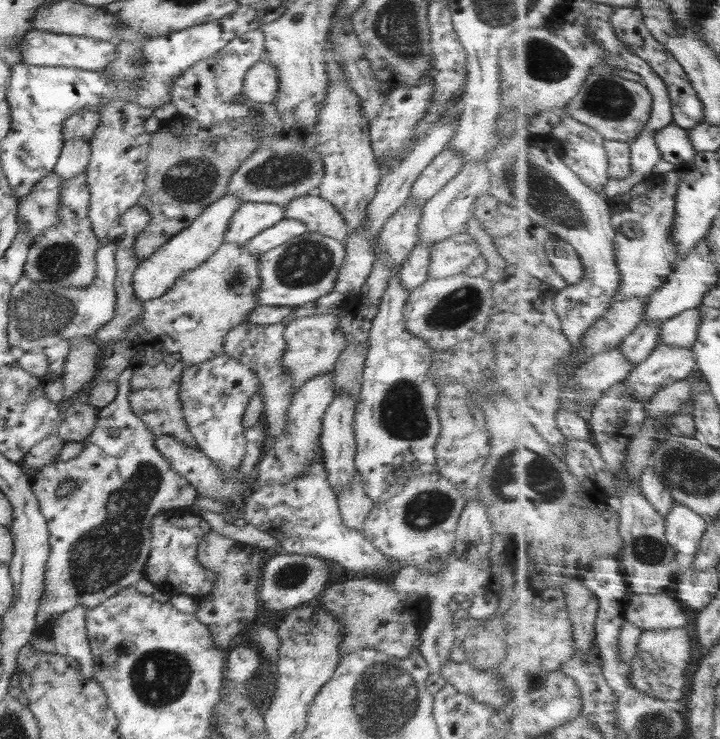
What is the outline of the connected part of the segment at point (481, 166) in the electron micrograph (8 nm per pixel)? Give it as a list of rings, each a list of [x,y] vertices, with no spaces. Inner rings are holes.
[[[485,160],[468,162],[458,171],[458,174],[434,197],[422,207],[421,221],[418,223],[419,242],[431,246],[441,240],[446,240],[455,234],[467,232],[467,222],[473,217],[476,200],[488,194],[490,190],[490,171],[485,167]]]

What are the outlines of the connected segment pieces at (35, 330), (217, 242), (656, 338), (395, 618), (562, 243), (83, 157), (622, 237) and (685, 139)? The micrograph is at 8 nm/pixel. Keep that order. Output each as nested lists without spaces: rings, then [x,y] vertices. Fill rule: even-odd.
[[[115,240],[99,242],[95,261],[97,275],[92,284],[83,288],[66,288],[58,282],[35,282],[23,273],[20,280],[11,288],[7,338],[10,348],[23,351],[34,351],[36,338],[44,340],[48,336],[56,336],[56,340],[92,337],[111,318],[115,317],[117,296],[115,293],[115,276],[117,273],[114,254]]]
[[[230,195],[216,200],[212,205],[206,206],[190,223],[190,226],[177,232],[173,237],[170,237],[168,242],[159,246],[154,254],[140,261],[131,282],[135,296],[142,302],[146,302],[166,294],[177,278],[189,270],[194,270],[207,258],[210,258],[210,255],[214,254],[214,251],[223,244],[230,217],[233,217],[234,211],[242,204],[244,202],[240,201],[238,197]]]
[[[643,320],[621,345],[621,351],[634,363],[644,362],[662,343],[664,320]]]
[[[372,577],[328,585],[313,602],[313,605],[316,608],[326,609],[332,617],[339,620],[343,632],[342,642],[339,646],[341,658],[345,654],[359,652],[363,648],[375,648],[388,656],[406,658],[421,643],[422,630],[416,628],[417,622],[409,620],[410,614],[426,614],[424,612],[426,604],[416,602],[422,606],[414,606],[414,610],[422,610],[422,612],[405,613],[405,603],[406,601],[398,599],[398,593],[393,588],[391,578]]]
[[[552,234],[545,248],[545,261],[549,265],[554,265],[554,268],[572,285],[578,284],[585,277],[584,261],[573,244],[561,236]]]
[[[68,139],[53,171],[63,180],[74,178],[87,169],[90,153],[91,146],[88,140]]]
[[[676,168],[665,175],[654,173],[643,183],[634,186],[630,194],[610,199],[611,219],[618,230],[615,238],[617,261],[622,273],[622,284],[615,296],[619,302],[655,293],[676,271],[679,256],[673,230],[677,220],[681,180],[682,173]]]
[[[675,123],[658,131],[656,139],[661,146],[663,158],[676,168],[686,161],[693,161],[699,153],[692,142],[692,130],[682,128]]]

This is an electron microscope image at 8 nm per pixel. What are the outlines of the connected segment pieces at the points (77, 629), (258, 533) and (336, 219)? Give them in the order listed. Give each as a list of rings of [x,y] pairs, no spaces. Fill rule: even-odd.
[[[84,605],[74,607],[54,621],[51,636],[33,636],[31,642],[39,652],[75,658],[84,679],[93,679],[93,656],[85,627],[88,611]]]
[[[194,504],[190,505],[189,508],[191,508],[192,514],[201,516],[211,526],[213,532],[224,536],[224,538],[262,550],[275,549],[276,551],[282,551],[276,538],[272,538],[268,532],[259,530],[254,525],[246,523],[244,527],[239,527],[233,523],[228,523],[221,514],[200,509]]]
[[[317,193],[298,196],[283,206],[286,219],[294,219],[306,224],[310,232],[316,232],[345,243],[349,230],[344,217],[330,202]]]

